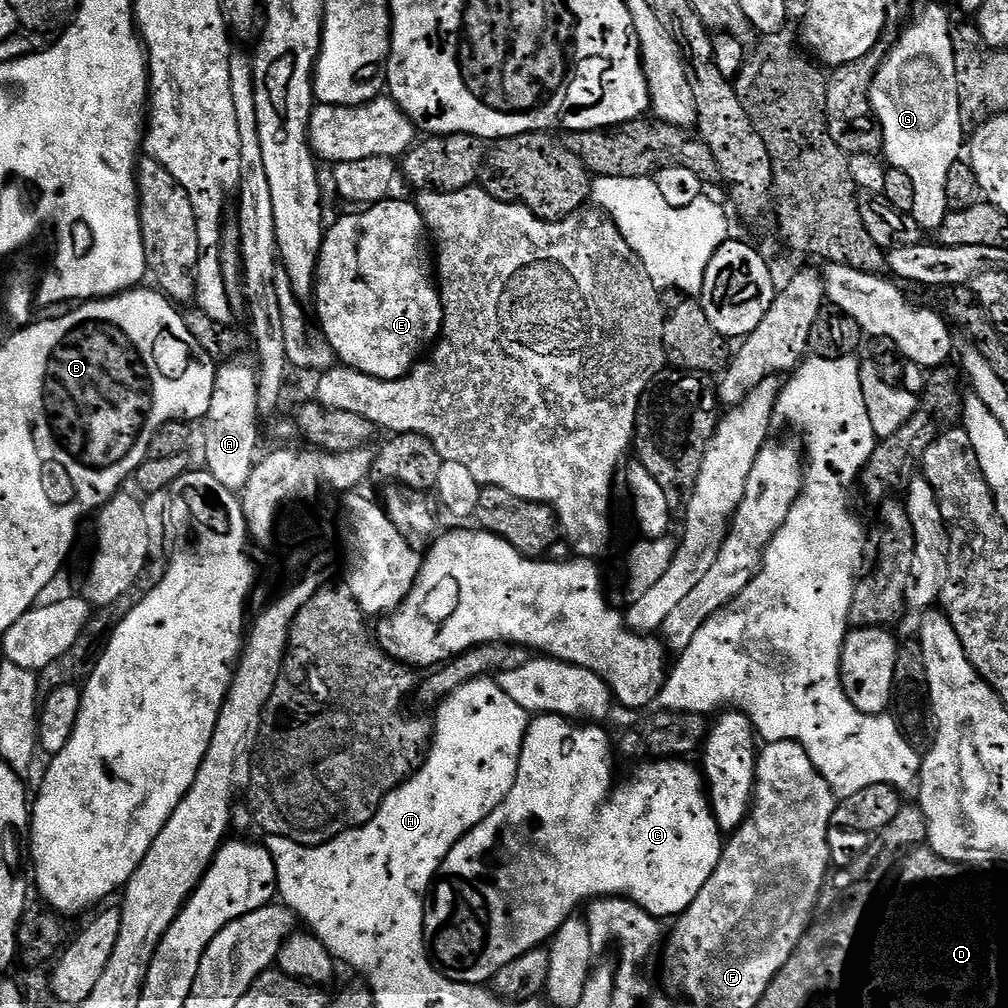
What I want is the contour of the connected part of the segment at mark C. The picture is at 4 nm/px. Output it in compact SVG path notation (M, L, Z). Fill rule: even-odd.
M543 714L537 715L535 719L529 723L528 732L524 735L524 741L522 742L522 754L520 755L520 765L518 766L518 774L516 775L516 781L514 786L510 790L510 794L495 808L494 811L478 826L474 826L461 838L461 840L455 844L450 850L450 854L446 854L446 858L440 863L440 871L430 889L430 899L427 901L424 910L424 934L430 941L430 952L434 957L435 963L438 965L441 972L448 977L449 980L454 980L458 984L474 984L477 986L484 986L491 981L493 976L498 974L498 970L502 970L504 966L514 962L516 958L522 954L526 954L530 950L547 945L551 941L552 937L556 935L556 931L560 929L564 923L567 922L569 916L573 915L577 911L576 907L580 903L583 905L585 902L591 901L593 898L599 898L602 896L619 896L621 898L627 898L633 900L638 907L642 910L649 912L653 918L660 918L660 916L672 916L671 918L679 917L681 912L684 912L689 906L692 905L694 900L698 898L698 894L710 877L714 874L714 870L718 866L720 856L724 852L725 841L722 839L722 833L720 827L716 825L716 815L712 813L712 809L708 803L708 793L706 791L706 781L699 771L696 772L690 765L684 764L683 759L680 758L660 758L655 762L644 762L639 765L640 768L632 777L629 778L625 784L620 784L612 792L612 748L614 752L614 744L608 741L608 736L603 732L603 727L600 726L584 726L588 728L579 728L579 723L573 722L571 719L563 716L545 716Z

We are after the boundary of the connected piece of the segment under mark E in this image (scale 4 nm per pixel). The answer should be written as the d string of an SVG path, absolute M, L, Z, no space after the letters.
M387 198L381 200L381 202L365 207L363 210L356 210L353 216L342 217L333 228L331 225L325 231L322 250L320 251L320 261L316 267L315 304L316 316L320 319L319 329L327 337L336 354L336 359L341 365L355 368L356 371L379 380L400 380L416 367L422 356L420 351L424 347L427 349L429 346L435 345L444 326L444 311L440 301L438 280L434 275L434 256L430 251L430 240L426 235L424 219L411 199L394 200L394 198Z

